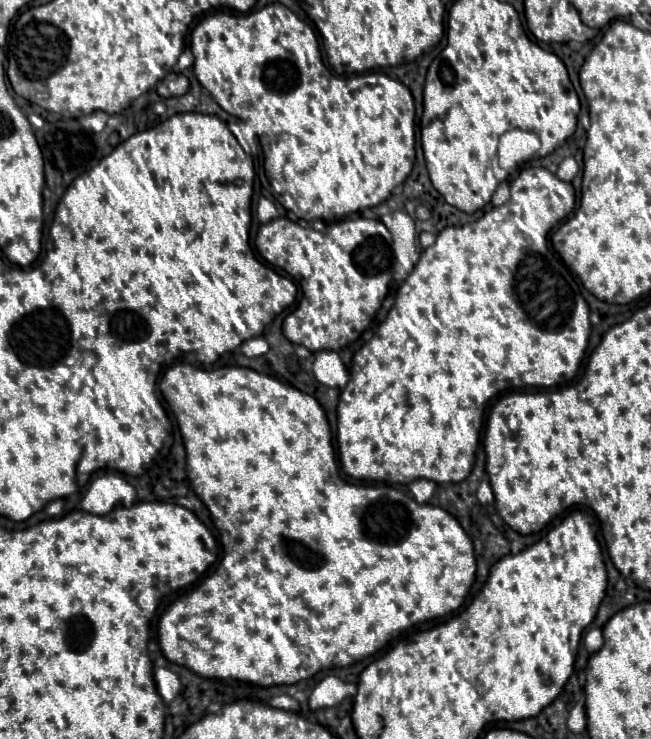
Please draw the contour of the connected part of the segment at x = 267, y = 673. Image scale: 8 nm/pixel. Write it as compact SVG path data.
M174 364L170 366L160 382L160 390L170 404L186 446L186 470L190 484L194 480L194 492L206 504L212 514L214 526L220 530L224 556L218 568L196 584L190 592L182 594L158 622L158 642L164 656L170 662L186 666L204 678L232 678L262 688L296 684L310 678L310 666L316 668L336 668L348 666L356 660L368 658L388 644L388 640L400 636L404 628L414 628L416 624L430 622L434 618L444 618L456 612L470 588L472 576L476 576L476 558L474 546L468 534L462 530L456 518L446 510L432 504L418 504L412 496L396 488L382 486L360 486L346 482L338 474L338 464L332 448L332 434L322 406L308 394L282 384L276 378L258 374L250 368L218 368L202 370L192 364Z

